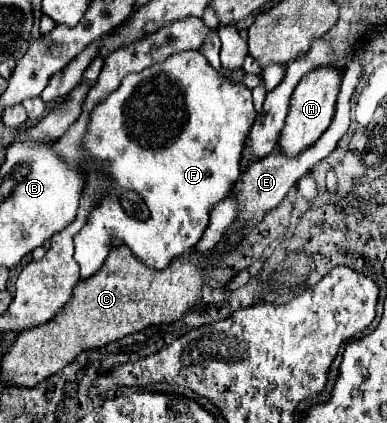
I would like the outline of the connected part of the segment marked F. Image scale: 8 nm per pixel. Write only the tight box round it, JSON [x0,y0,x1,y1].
[75,51,255,279]

